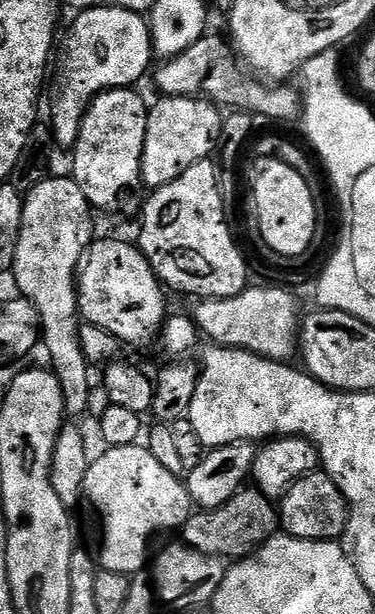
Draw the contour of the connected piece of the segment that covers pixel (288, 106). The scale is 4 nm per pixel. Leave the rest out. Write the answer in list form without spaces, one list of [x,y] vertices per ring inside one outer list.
[[[206,34],[205,38],[199,40],[195,45],[191,45],[191,49],[179,53],[174,59],[164,60],[160,64],[161,68],[157,71],[157,87],[161,90],[160,94],[162,96],[191,95],[197,97],[202,95],[218,105],[226,103],[229,109],[248,111],[257,117],[262,115],[265,119],[293,119],[296,115],[298,118],[302,114],[303,99],[298,88],[296,91],[295,88],[289,87],[293,85],[270,85],[268,82],[246,73],[232,46],[226,40],[224,43],[219,36],[213,34]]]

